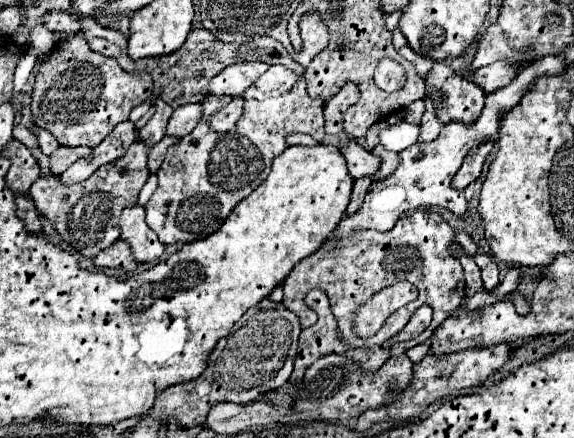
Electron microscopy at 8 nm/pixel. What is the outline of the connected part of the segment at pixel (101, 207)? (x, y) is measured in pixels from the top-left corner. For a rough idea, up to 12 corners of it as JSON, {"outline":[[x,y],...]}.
{"outline":[[148,148],[68,186],[30,186],[68,246],[94,258],[120,238],[126,204],[146,206],[158,180]]}

